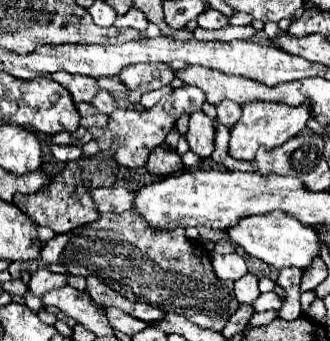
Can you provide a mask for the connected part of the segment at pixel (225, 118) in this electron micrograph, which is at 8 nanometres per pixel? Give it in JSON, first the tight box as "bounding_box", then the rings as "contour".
{"bounding_box":[217,100,241,128],"contour":[[[231,100],[217,104],[217,120],[221,124],[225,124],[227,128],[231,128],[239,118],[241,118],[241,106],[239,104],[233,104]]]}

